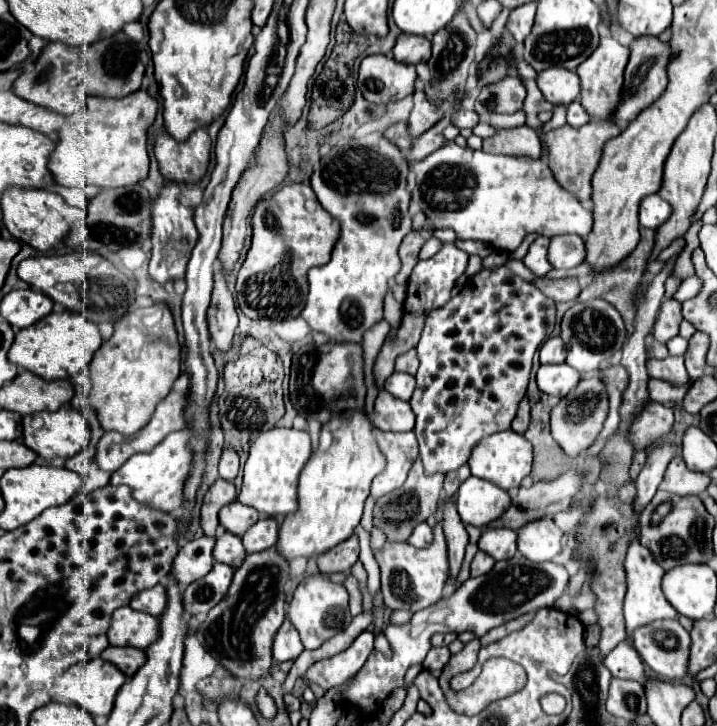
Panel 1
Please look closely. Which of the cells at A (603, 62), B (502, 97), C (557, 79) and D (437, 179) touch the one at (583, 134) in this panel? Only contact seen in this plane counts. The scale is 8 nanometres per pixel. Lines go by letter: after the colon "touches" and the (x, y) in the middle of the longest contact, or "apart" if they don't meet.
A: touches (601, 119)
B: apart
C: apart
D: touches (559, 183)

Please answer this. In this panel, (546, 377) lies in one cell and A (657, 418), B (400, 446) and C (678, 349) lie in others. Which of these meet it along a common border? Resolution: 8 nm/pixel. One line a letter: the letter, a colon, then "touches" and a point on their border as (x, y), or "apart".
A: apart
B: apart
C: apart

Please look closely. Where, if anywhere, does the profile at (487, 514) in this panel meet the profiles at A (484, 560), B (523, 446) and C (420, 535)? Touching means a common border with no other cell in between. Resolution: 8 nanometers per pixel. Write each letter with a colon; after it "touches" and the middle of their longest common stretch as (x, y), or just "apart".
A: apart
B: touches (494, 483)
C: apart

